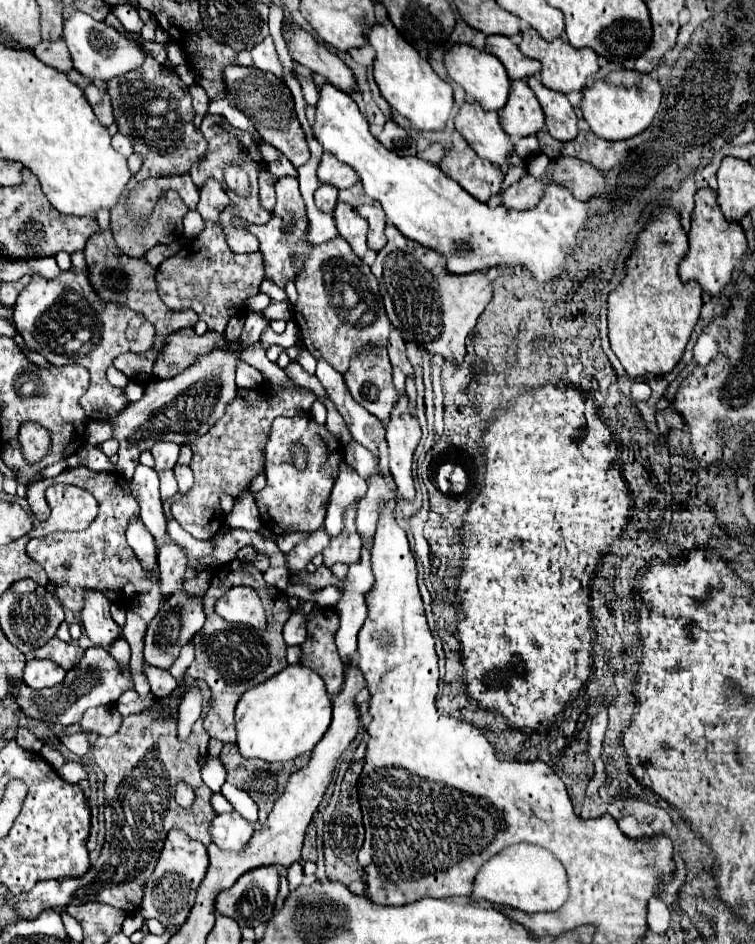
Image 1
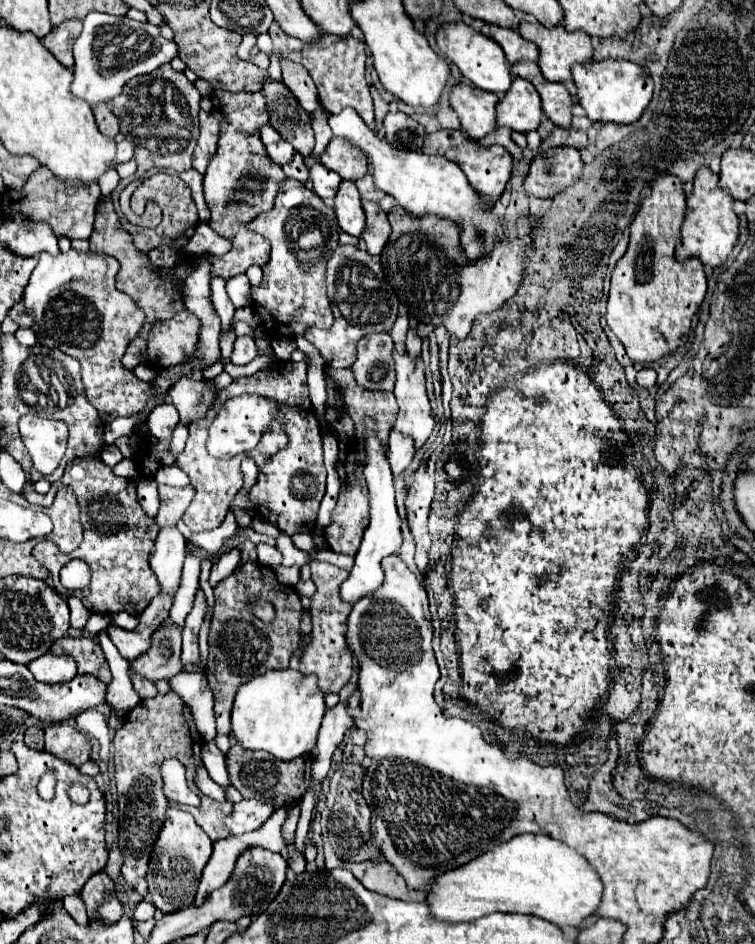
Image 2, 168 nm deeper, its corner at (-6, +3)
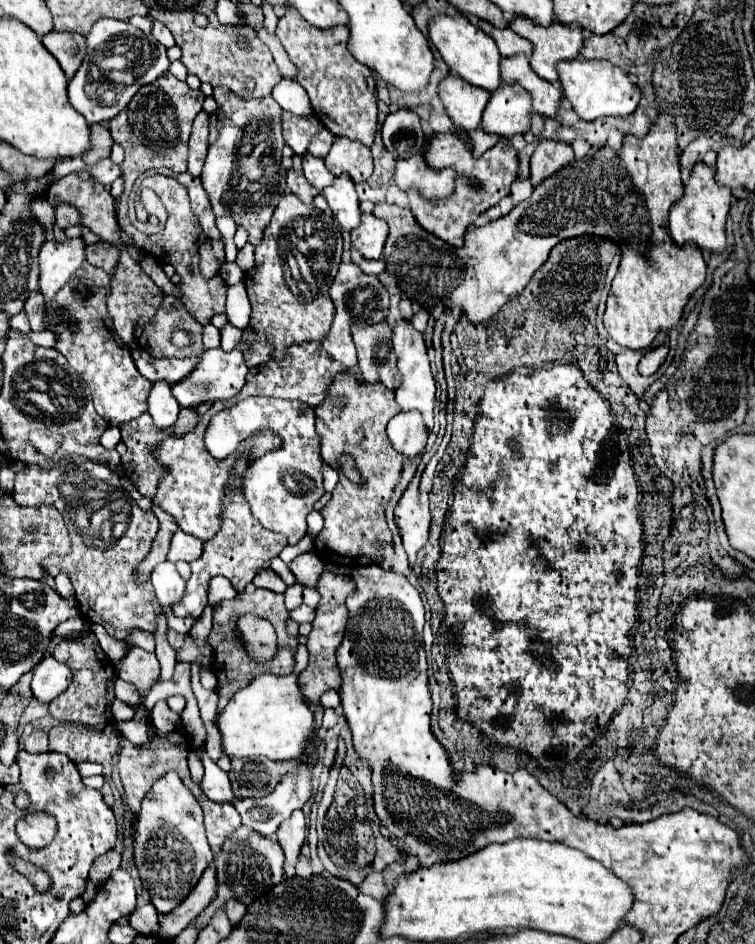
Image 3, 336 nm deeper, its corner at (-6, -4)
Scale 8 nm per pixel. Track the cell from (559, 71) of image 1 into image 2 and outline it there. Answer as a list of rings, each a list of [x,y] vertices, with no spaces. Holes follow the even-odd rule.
[[[526,14],[524,22],[520,24],[520,36],[530,40],[530,42],[536,42],[538,50],[540,50],[540,60],[538,60],[538,66],[544,74],[546,80],[550,82],[572,82],[572,72],[570,68],[574,64],[586,64],[592,60],[592,54],[594,54],[594,46],[592,46],[592,38],[586,34],[586,32],[568,32],[564,30],[562,26],[554,26],[554,28],[544,28],[534,16]]]

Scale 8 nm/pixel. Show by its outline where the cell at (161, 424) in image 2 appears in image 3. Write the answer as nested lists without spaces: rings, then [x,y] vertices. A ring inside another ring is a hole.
[[[156,381],[152,385],[150,397],[148,397],[148,405],[150,405],[150,415],[154,417],[154,423],[160,429],[168,429],[176,423],[178,419],[178,411],[180,405],[176,401],[176,397],[170,393],[172,385],[166,381]]]

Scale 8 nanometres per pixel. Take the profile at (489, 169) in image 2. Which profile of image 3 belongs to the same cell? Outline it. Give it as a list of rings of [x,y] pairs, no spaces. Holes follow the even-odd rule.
[[[436,133],[432,137],[432,143],[424,155],[426,165],[434,171],[440,169],[454,169],[456,177],[456,189],[450,197],[446,197],[446,201],[426,201],[426,197],[418,197],[418,193],[410,191],[408,199],[410,199],[410,209],[414,213],[414,217],[418,219],[418,223],[422,225],[422,229],[426,229],[428,233],[442,237],[442,241],[446,241],[448,245],[462,245],[464,241],[464,233],[466,229],[474,223],[474,219],[484,213],[486,209],[498,205],[498,201],[506,195],[510,195],[510,185],[512,181],[518,177],[518,153],[512,147],[510,139],[502,139],[498,141],[494,147],[490,147],[484,155],[474,157],[470,147],[466,145],[464,139],[460,139],[454,133]],[[474,177],[482,189],[474,191],[468,185],[468,179]]]

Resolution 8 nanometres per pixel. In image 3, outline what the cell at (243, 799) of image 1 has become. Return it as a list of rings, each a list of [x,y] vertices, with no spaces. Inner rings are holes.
[[[196,749],[198,757],[202,759],[204,763],[204,779],[200,783],[202,791],[212,799],[212,801],[218,801],[218,803],[230,803],[230,797],[232,795],[232,787],[230,787],[230,781],[228,781],[228,773],[224,773],[208,755],[206,751],[202,749]]]

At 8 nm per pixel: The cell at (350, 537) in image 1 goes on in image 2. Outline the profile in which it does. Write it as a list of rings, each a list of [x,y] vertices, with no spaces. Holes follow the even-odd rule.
[[[326,368],[326,388],[328,388],[328,410],[326,410],[326,418],[332,420],[332,434],[336,436],[338,444],[340,444],[340,456],[338,456],[338,474],[340,474],[340,482],[342,482],[342,488],[340,488],[340,496],[338,496],[338,504],[336,508],[332,510],[332,522],[330,526],[324,530],[324,538],[328,542],[328,548],[332,548],[334,552],[338,554],[346,554],[346,556],[354,556],[358,552],[358,546],[362,542],[362,534],[366,530],[366,522],[368,522],[368,490],[366,490],[366,480],[364,480],[364,474],[362,474],[362,468],[364,468],[364,460],[366,460],[366,450],[364,450],[364,426],[362,426],[362,420],[366,416],[372,416],[378,424],[378,434],[384,438],[386,442],[386,436],[390,432],[390,428],[394,426],[394,420],[396,420],[396,414],[398,414],[398,404],[396,404],[396,398],[392,392],[370,392],[370,390],[364,390],[362,386],[356,384],[350,368],[346,370],[328,370]]]

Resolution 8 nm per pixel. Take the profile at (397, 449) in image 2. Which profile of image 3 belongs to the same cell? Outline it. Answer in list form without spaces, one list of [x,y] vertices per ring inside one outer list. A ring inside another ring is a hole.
[[[418,411],[412,413],[398,413],[388,421],[388,439],[392,445],[404,453],[404,457],[414,457],[424,451],[428,429],[422,421],[422,415]]]

